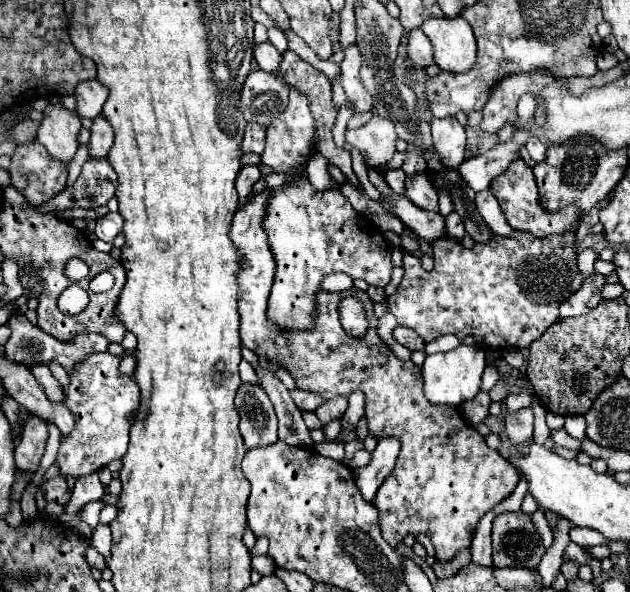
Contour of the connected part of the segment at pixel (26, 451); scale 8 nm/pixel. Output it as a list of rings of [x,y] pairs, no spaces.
[[[34,415],[28,417],[24,423],[22,441],[16,445],[16,465],[22,471],[28,471],[28,467],[38,467],[46,441],[48,441],[48,423]]]

